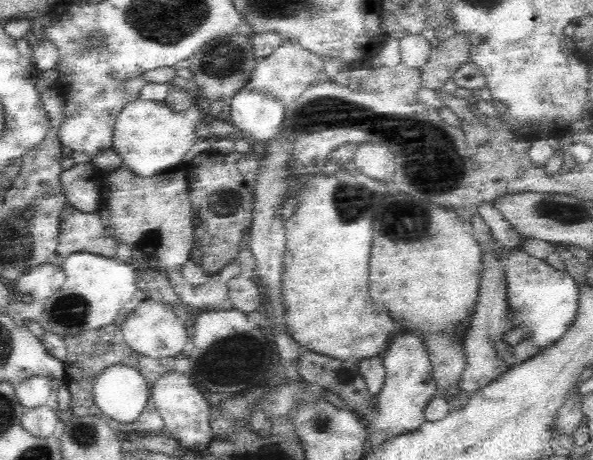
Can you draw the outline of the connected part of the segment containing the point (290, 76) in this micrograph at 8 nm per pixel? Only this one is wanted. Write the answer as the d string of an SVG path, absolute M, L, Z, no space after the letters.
M284 40L270 56L256 60L248 86L265 91L265 95L271 95L283 101L286 106L297 100L308 86L318 82L319 73L323 70L323 57L306 50L300 44Z

